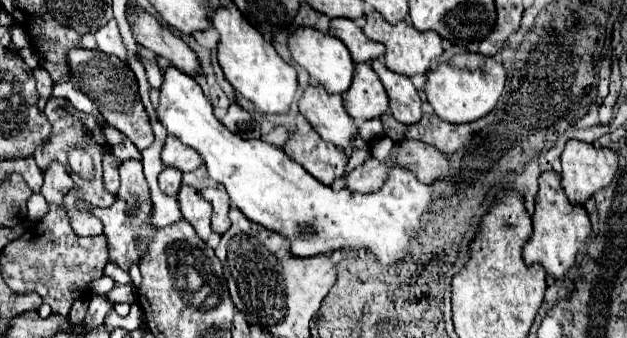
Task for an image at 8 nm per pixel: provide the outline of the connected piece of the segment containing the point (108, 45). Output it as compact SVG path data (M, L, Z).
M114 18L104 28L100 28L96 32L96 42L98 42L100 52L114 54L120 60L128 62L128 50L126 50L124 42L122 42L122 36L120 36L120 30L118 30L118 24L116 24Z

